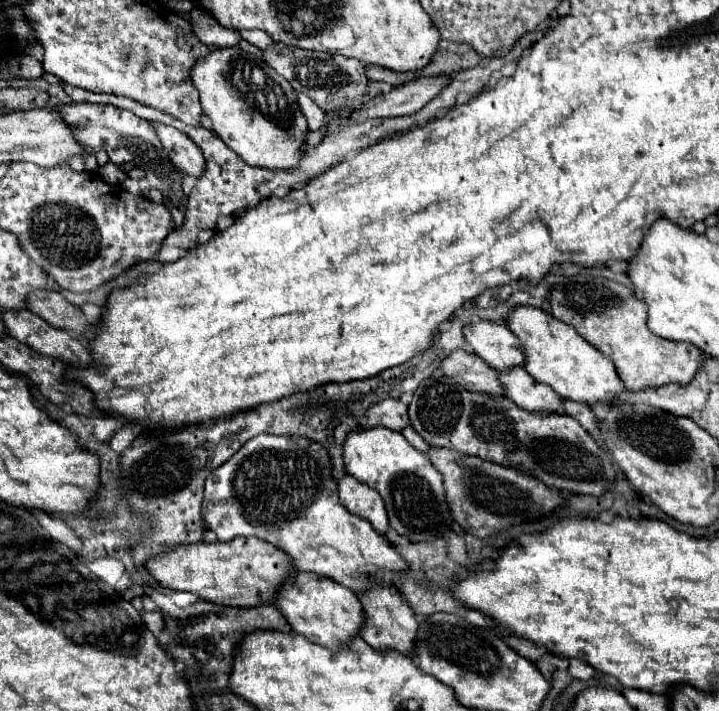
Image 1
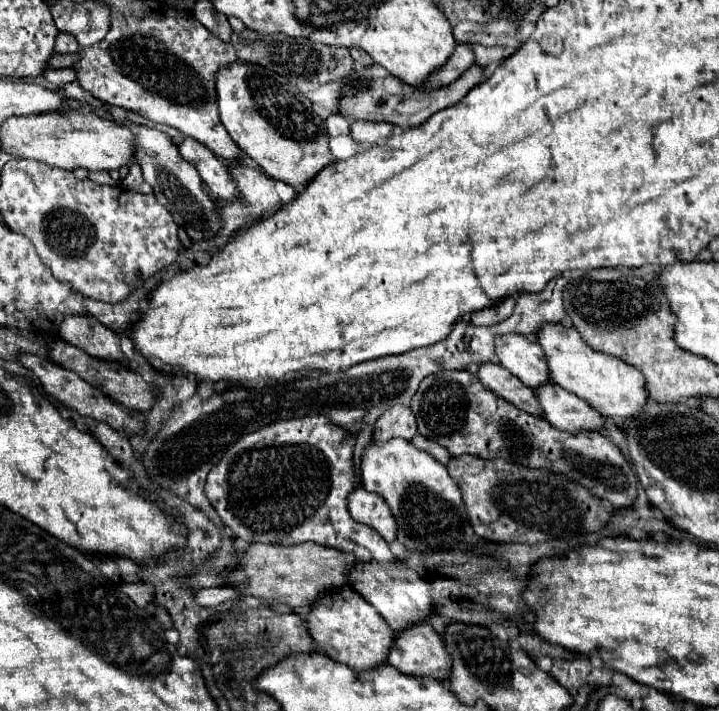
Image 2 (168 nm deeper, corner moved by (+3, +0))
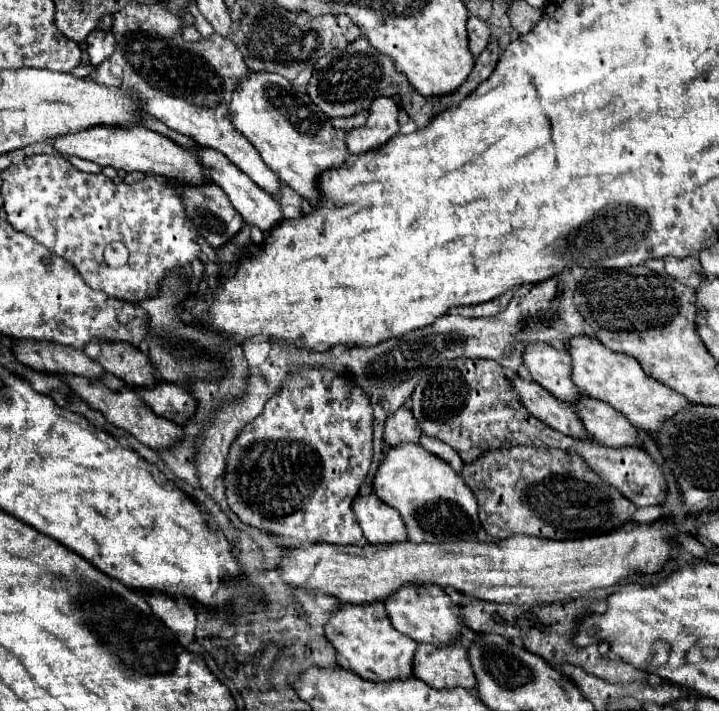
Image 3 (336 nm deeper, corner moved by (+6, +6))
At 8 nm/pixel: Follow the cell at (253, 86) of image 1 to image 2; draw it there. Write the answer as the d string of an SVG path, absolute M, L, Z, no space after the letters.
M237 61L219 71L217 97L221 121L231 139L269 177L301 191L321 169L333 163L323 119L313 111L309 97L291 87L285 77L261 65Z

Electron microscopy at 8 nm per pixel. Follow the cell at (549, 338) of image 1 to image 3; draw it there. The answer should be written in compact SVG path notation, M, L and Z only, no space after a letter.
M588 335L568 341L568 355L572 359L572 381L582 389L582 393L610 403L616 411L622 411L622 415L626 415L634 427L642 431L656 431L662 419L668 419L678 409L690 405L688 399L678 395L674 389L656 379L650 379L650 375L642 371L640 363L634 357L614 353Z

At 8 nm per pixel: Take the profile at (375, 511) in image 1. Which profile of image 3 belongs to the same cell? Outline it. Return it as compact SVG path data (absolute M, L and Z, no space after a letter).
M374 493L358 495L352 511L364 531L368 543L394 543L406 541L406 527L394 507L382 503Z

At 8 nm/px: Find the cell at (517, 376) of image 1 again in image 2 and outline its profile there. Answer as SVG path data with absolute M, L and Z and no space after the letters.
M547 383L535 389L535 393L543 407L545 419L553 427L569 433L605 431L605 417L595 411L587 401L565 391L563 387Z

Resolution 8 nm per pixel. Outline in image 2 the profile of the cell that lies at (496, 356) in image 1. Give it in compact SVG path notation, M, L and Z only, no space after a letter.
M501 335L495 339L499 363L531 389L549 383L549 367L539 343L525 335Z

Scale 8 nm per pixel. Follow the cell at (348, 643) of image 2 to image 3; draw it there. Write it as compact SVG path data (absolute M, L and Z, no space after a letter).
M380 601L362 605L342 605L330 617L324 627L326 639L332 643L348 669L370 681L390 681L412 677L412 657L416 651L416 641L396 631L388 619L388 613Z

